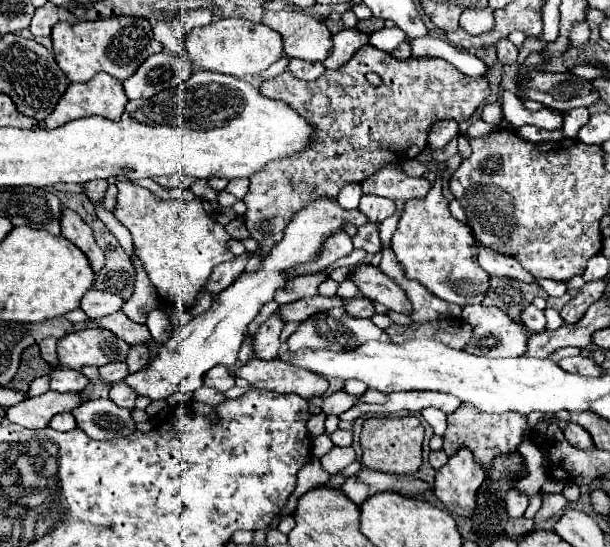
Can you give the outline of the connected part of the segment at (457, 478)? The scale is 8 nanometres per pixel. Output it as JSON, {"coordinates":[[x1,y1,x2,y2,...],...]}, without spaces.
{"coordinates":[[460,448,448,464,436,472,434,494,456,516,470,518,476,510,476,492,486,480,484,470,474,462,472,452]]}

